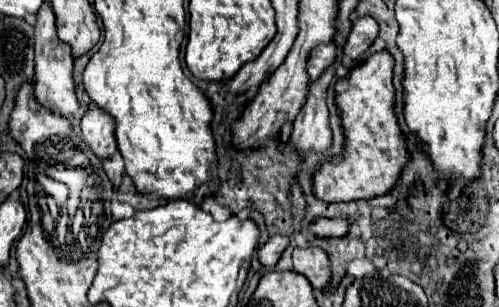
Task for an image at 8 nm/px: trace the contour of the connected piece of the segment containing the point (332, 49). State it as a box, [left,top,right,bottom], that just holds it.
[308,43,336,81]

